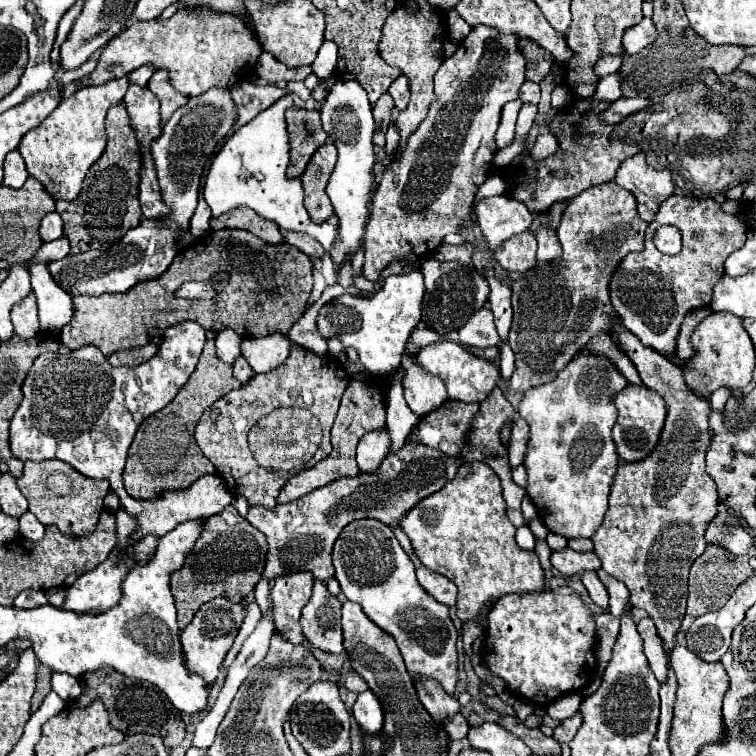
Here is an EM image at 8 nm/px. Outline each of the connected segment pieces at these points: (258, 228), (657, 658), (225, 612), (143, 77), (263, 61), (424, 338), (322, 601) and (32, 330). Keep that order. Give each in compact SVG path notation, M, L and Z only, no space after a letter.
M241 206L235 208L219 218L211 218L211 228L213 230L221 230L221 228L241 228L247 230L259 238L263 238L269 244L281 244L283 236L279 232L279 228L275 226L275 222L261 218L259 214L255 214L251 208Z
M643 618L637 622L637 630L645 642L643 650L645 650L645 656L649 660L649 666L651 666L655 678L659 682L665 682L667 674L669 674L669 660L667 660L667 652L663 648L663 640L659 638L659 634L655 630L655 624L651 622L651 618Z
M215 598L215 600L205 602L197 610L195 620L179 636L181 646L183 646L183 662L189 670L189 674L199 674L207 682L207 686L211 686L219 674L219 666L225 660L225 654L229 652L229 648L239 632L241 622L243 622L241 604L233 604L227 598Z
M143 66L143 68L135 70L133 74L129 74L129 82L131 82L131 84L137 84L137 86L147 88L147 82L149 82L149 78L153 76L153 72L155 72L155 68L153 68L153 66Z
M263 52L259 56L259 62L255 66L255 72L257 76L261 78L261 82L267 82L267 84L277 84L277 82L289 82L289 80L295 80L295 82L303 82L307 74L311 74L311 68L287 68L283 66L275 56Z
M417 326L417 328L411 332L411 338L409 338L409 342L407 342L407 348L405 348L403 356L407 356L413 348L423 348L423 346L427 346L427 344L433 344L443 340L449 339L446 336L435 334L433 330L427 330L427 328L423 328L423 326Z
M315 580L313 596L301 614L301 630L311 646L331 654L343 652L341 602L327 590L325 582Z
M35 294L25 296L19 304L13 306L11 320L13 320L13 326L15 326L15 334L21 336L21 338L33 338L39 332Z

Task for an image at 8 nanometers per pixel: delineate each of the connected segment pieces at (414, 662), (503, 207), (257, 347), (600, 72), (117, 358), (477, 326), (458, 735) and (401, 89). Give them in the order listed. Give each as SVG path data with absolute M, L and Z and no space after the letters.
M355 520L347 524L335 542L333 566L337 582L341 584L341 590L347 596L347 600L357 602L381 630L389 632L397 640L409 674L419 678L433 678L443 686L447 694L453 694L457 684L457 630L449 618L449 606L437 602L431 594L427 594L421 588L421 584L415 578L415 566L403 550L403 546L399 544L399 540L395 538L393 530L379 520Z
M491 196L477 202L477 220L491 252L517 232L527 232L533 224L533 214L527 206L509 196Z
M269 334L267 338L247 338L241 350L253 372L261 374L267 370L275 370L275 366L281 366L287 360L289 338L285 334Z
M603 54L603 56L599 56L599 60L595 64L595 76L597 78L603 78L609 72L613 74L617 70L619 70L619 54Z
M147 342L145 346L139 346L135 350L119 350L109 356L109 362L113 366L137 366L137 364L147 362L157 352L157 348L159 348L157 344Z
M485 306L479 312L475 312L465 326L457 330L459 342L475 348L487 348L487 346L497 346L499 344L499 334L493 324L493 314Z
M455 714L451 718L451 722L447 724L447 734L453 738L453 740L463 740L467 738L467 732L469 732L469 724L465 722L465 716L463 714Z
M403 74L391 84L389 94L393 96L397 110L405 110L407 108L407 102L409 102L409 82L407 82L407 78Z

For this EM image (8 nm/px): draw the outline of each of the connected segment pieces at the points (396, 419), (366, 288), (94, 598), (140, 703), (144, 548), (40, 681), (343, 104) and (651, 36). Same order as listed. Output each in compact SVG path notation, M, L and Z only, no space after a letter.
M403 368L393 374L393 384L387 392L387 432L391 438L391 452L403 448L405 438L417 426L419 416L409 410L403 398Z
M359 272L359 276L355 276L353 284L361 290L361 294L363 294L363 296L371 296L371 294L375 292L373 282L371 282L371 280L367 280L367 278L363 278L363 272Z
M123 508L115 514L115 518L117 518L117 522L115 522L117 524L117 546L111 550L111 554L107 556L105 562L101 562L95 570L83 574L73 586L67 588L67 600L63 604L63 610L71 610L71 612L101 610L101 612L107 612L121 600L123 578L127 578L127 572L131 572L131 566L137 564L133 560L133 546L135 546L135 542L131 540L131 536L139 528L139 522L135 518L131 518L131 514L123 512Z
M101 668L97 672L85 674L81 680L81 696L77 698L77 706L85 708L91 702L99 700L105 704L107 712L109 712L109 722L113 728L121 730L125 736L131 734L139 734L139 732L147 732L147 734L155 734L163 738L163 744L167 748L177 748L185 736L185 724L179 716L179 712L171 706L169 698L153 684L149 682L141 682L141 680L129 680L119 676L113 668Z
M145 536L139 546L135 546L135 560L139 564L147 562L147 558L151 558L151 554L155 554L157 548L157 536Z
M39 664L39 668L37 668L36 673L36 688L31 700L31 712L39 710L45 696L47 696L47 692L51 691L51 675L51 670L47 670L45 666L41 666L41 664Z
M337 80L321 106L321 122L323 122L323 130L329 134L329 138L339 150L339 160L327 184L327 196L331 198L335 214L339 216L339 238L331 256L335 262L345 262L359 248L365 236L365 220L369 214L367 200L369 200L369 190L373 186L371 136L375 132L375 122L371 114L371 102L363 86L359 86L359 82Z
M643 18L641 24L631 26L625 30L623 34L623 52L621 52L621 60L625 54L635 54L639 50L643 50L647 44L651 44L657 38L657 30L651 22L651 18Z

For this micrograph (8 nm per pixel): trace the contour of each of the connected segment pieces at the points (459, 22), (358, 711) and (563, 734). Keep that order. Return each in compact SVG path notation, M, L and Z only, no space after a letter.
M451 10L449 12L449 36L455 40L463 40L469 34L469 30L471 30L471 26L463 18L459 18L455 14L455 10Z
M365 690L363 694L359 694L359 698L353 706L353 714L363 732L373 734L383 728L383 720L385 720L383 706L381 706L381 700L377 700L371 690Z
M575 714L567 720L563 720L555 730L553 730L553 738L559 742L559 744L567 744L569 740L573 740L577 728L581 726L581 714Z

